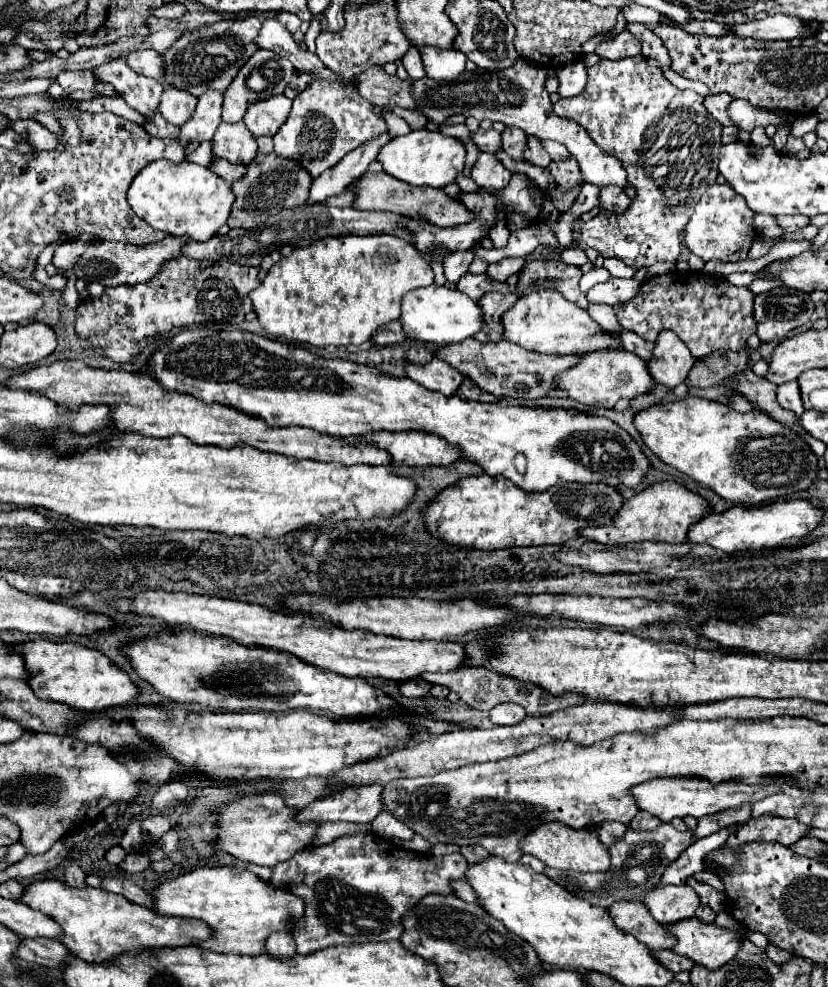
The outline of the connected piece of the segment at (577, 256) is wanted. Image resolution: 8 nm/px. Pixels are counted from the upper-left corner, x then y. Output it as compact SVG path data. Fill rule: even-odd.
M565 248L561 254L561 260L567 264L575 264L575 266L583 266L589 262L587 254L581 248Z

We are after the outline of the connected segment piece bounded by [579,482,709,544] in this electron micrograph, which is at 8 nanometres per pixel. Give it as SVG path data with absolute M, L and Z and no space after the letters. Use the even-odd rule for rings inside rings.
M661 482L645 488L643 492L627 500L623 508L617 512L617 516L613 516L609 526L583 528L579 530L579 536L593 542L603 542L603 544L631 544L631 542L643 542L643 540L681 544L685 542L687 528L693 522L701 520L705 516L705 510L709 510L707 502L699 494L687 490L677 482Z

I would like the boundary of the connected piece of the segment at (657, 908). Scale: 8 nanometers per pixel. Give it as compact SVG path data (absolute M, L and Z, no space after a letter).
M687 884L683 886L661 886L645 896L645 906L649 908L651 916L663 924L675 924L679 920L693 918L697 906L699 906L699 896L695 890Z

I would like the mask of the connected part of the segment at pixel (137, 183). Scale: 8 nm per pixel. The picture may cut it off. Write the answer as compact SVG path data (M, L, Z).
M157 160L147 164L135 176L127 192L127 200L133 212L153 228L173 236L187 236L195 242L207 242L227 222L235 194L223 178L211 172L211 168L193 162L173 164L167 160Z

